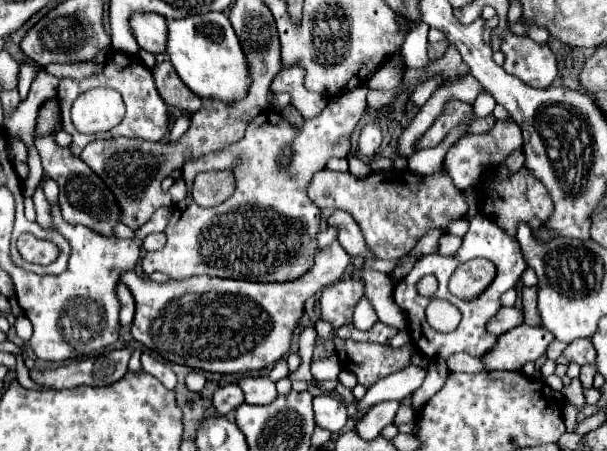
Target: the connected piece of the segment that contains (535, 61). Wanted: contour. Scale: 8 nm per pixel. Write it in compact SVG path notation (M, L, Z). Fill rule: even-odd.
M495 27L492 33L501 37L500 50L506 56L504 70L520 78L526 86L548 88L558 74L558 62L548 44L536 44L526 36L510 34Z

